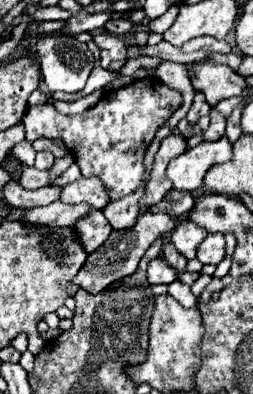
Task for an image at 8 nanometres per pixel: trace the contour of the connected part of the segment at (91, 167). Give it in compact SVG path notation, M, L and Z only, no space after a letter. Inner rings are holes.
M144 77L138 79L126 87L120 87L112 93L106 93L92 109L88 109L82 115L62 115L54 109L54 105L36 105L36 107L28 107L22 123L26 125L26 139L34 141L40 137L48 137L48 139L60 139L66 143L68 151L74 155L80 171L84 177L100 177L100 181L104 183L110 201L122 199L138 189L144 187L144 153L148 149L148 145L152 143L156 131L164 125L164 121L182 105L182 93L176 89L170 89L168 85L164 85L160 79L156 77Z

